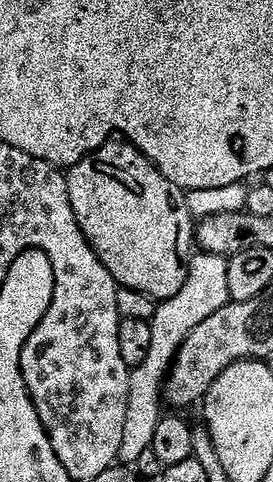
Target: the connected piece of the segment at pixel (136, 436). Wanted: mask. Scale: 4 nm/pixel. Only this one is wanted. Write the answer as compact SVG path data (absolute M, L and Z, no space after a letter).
M211 255L193 256L188 265L188 278L182 285L182 291L170 299L159 302L156 314L152 317L152 338L150 351L140 366L130 372L130 399L126 403L126 431L122 431L120 461L125 466L135 466L141 454L152 448L154 430L162 416L162 394L168 371L176 360L176 352L190 339L190 331L198 327L214 311L222 311L229 303L228 295L228 261L223 257Z

